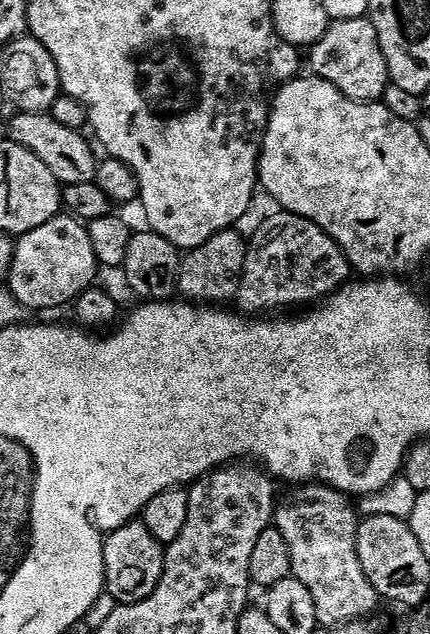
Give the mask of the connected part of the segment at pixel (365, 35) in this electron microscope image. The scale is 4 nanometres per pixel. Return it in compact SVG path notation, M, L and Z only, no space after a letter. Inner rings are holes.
M369 17L333 19L324 34L309 47L308 53L309 73L313 77L328 80L344 96L355 98L358 102L381 99L388 85L386 57Z

